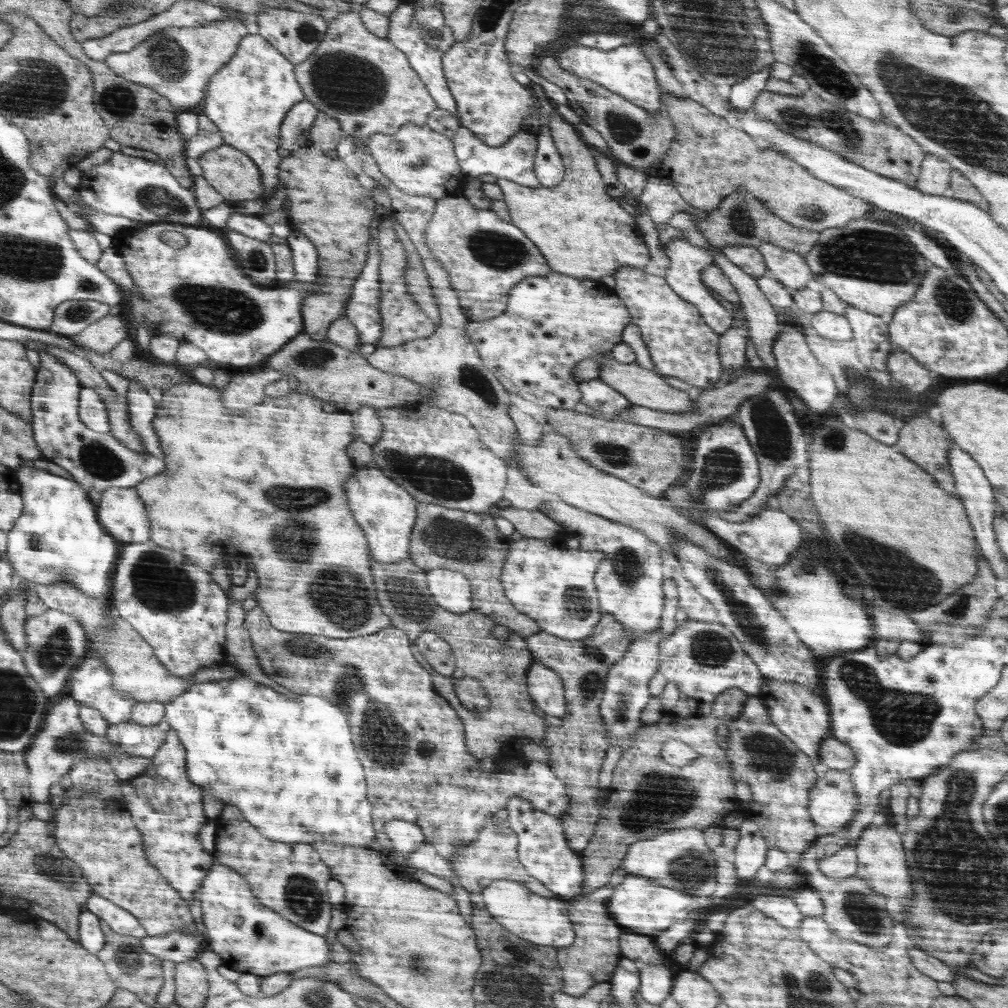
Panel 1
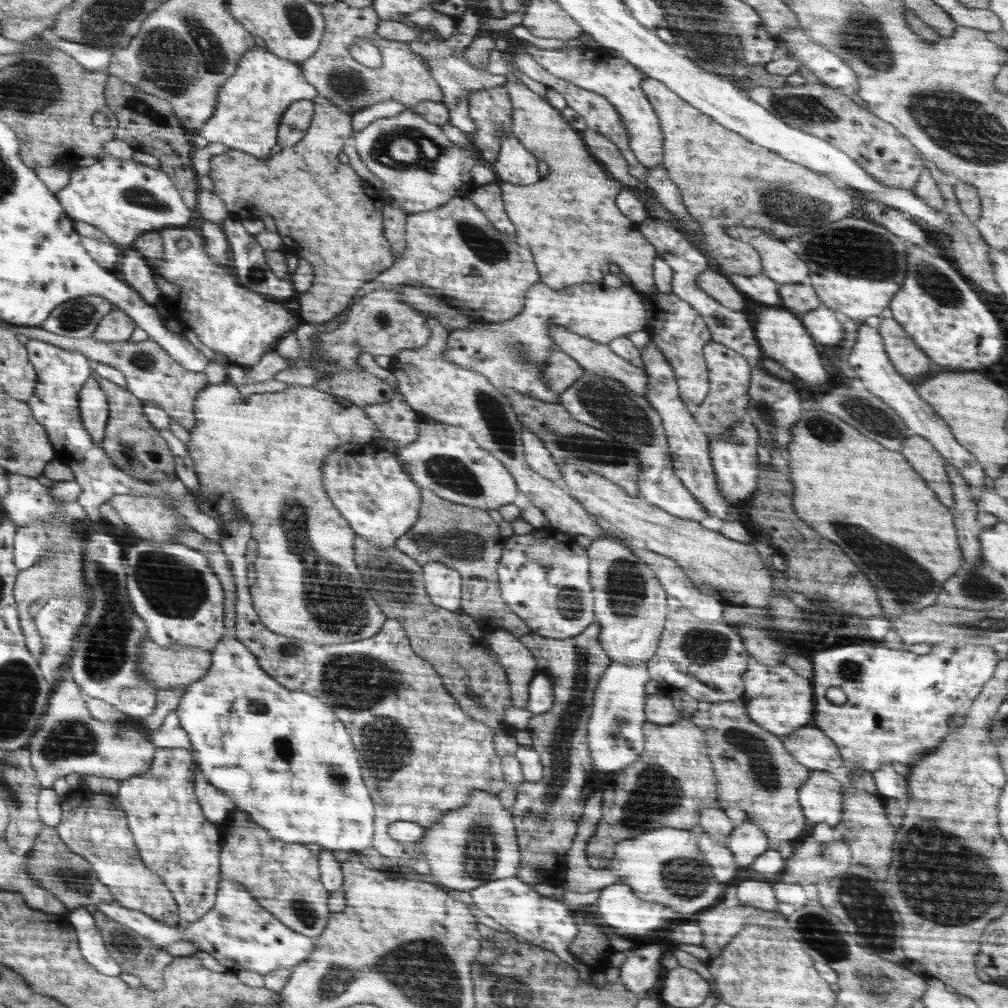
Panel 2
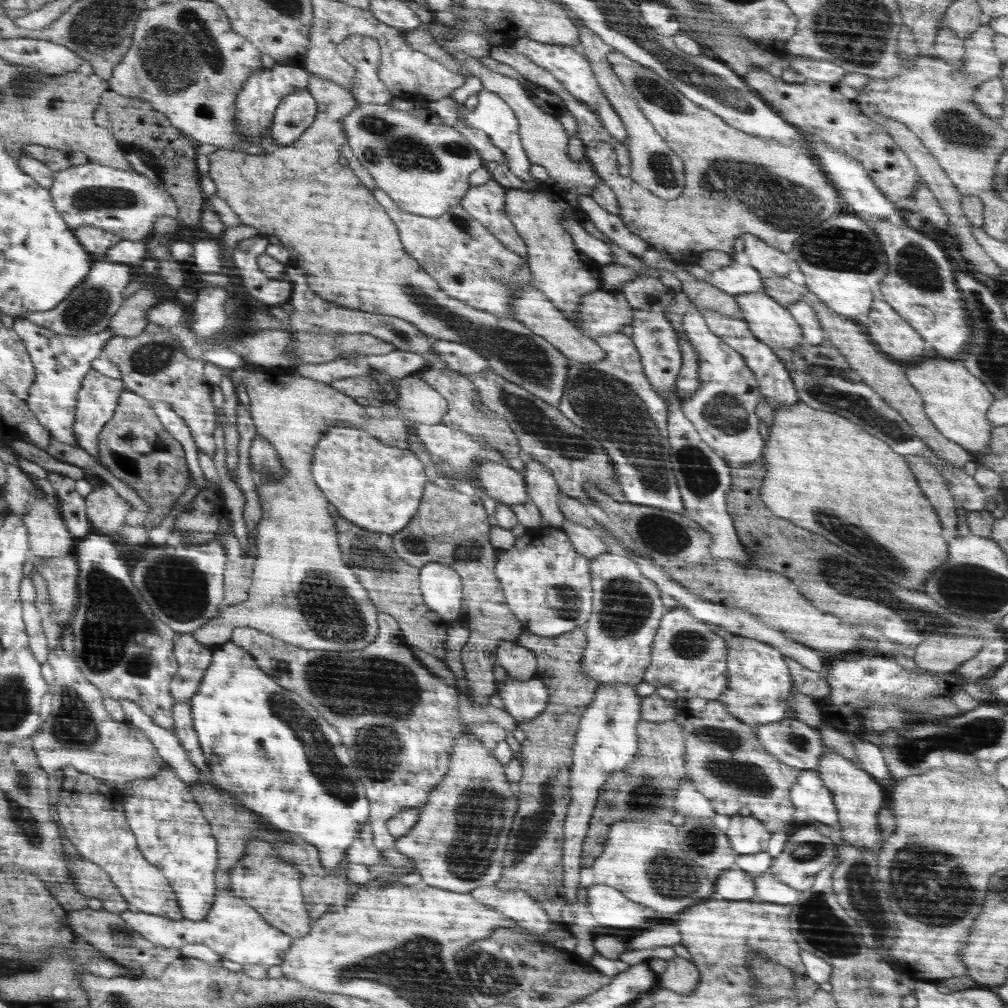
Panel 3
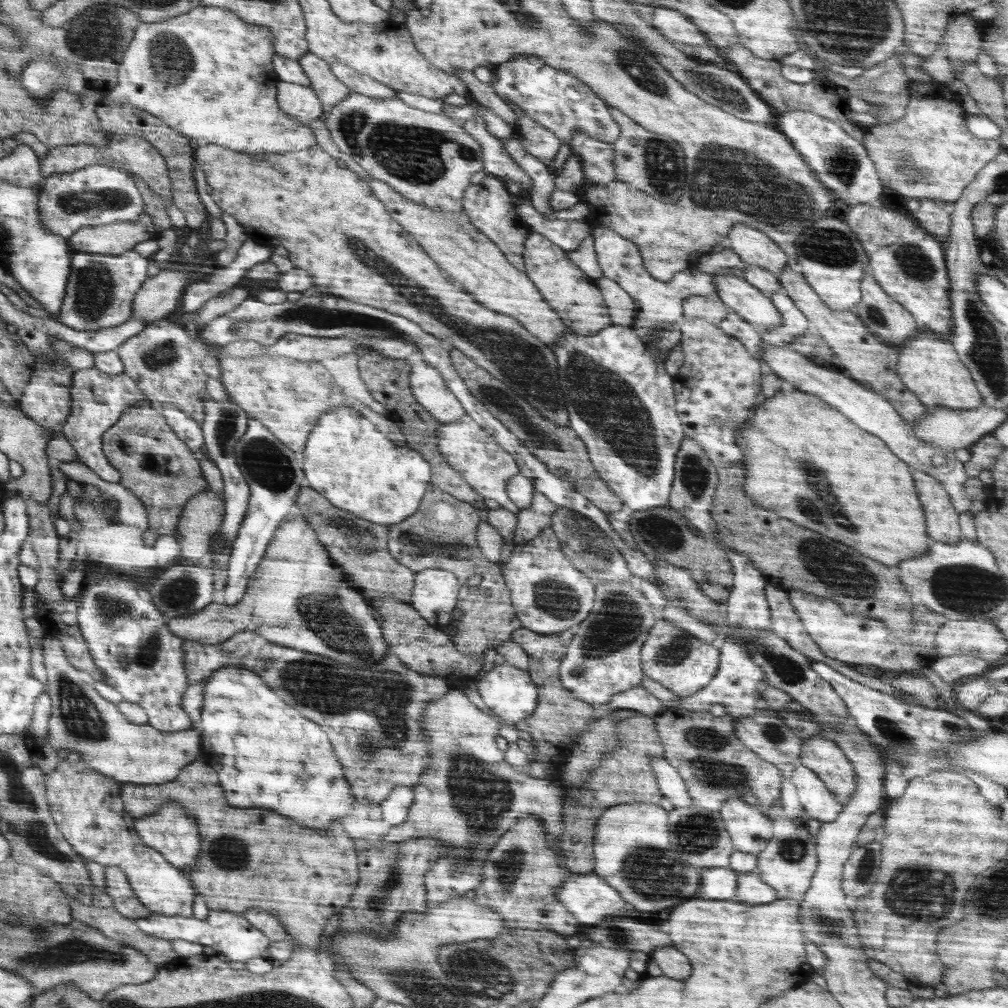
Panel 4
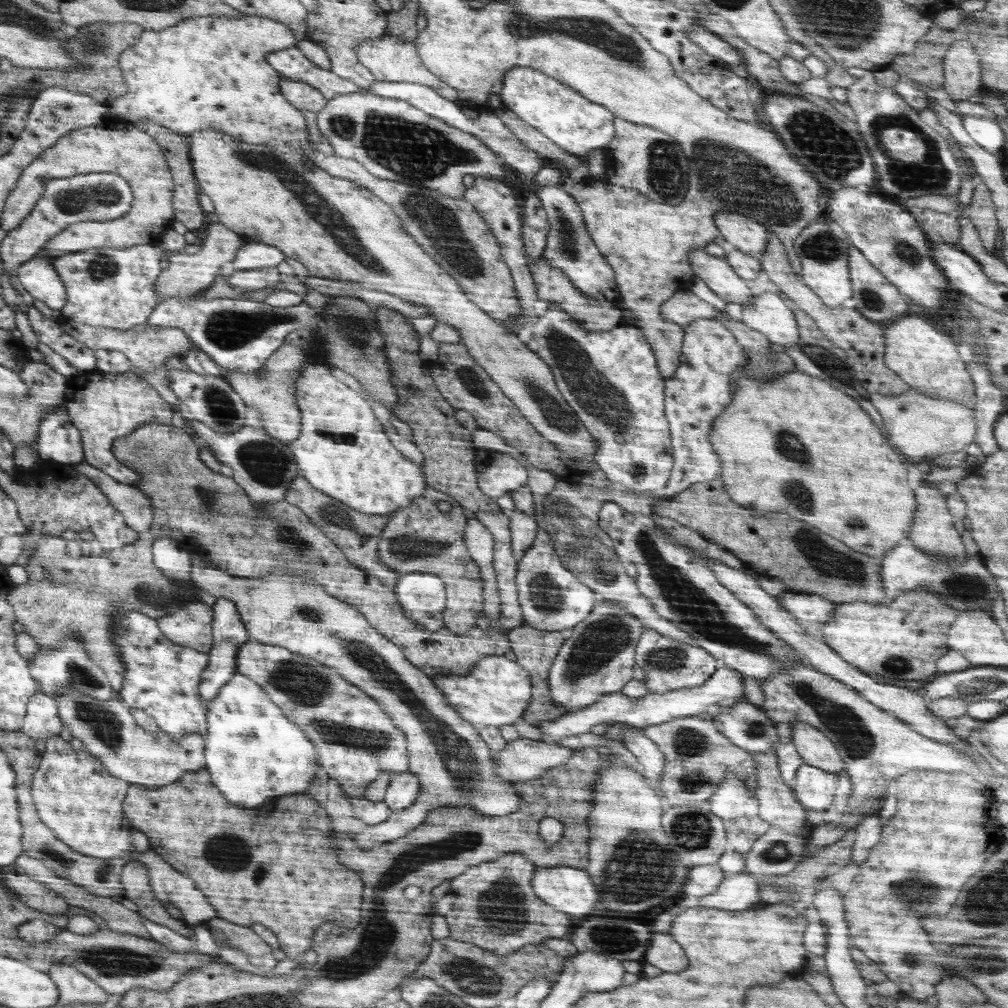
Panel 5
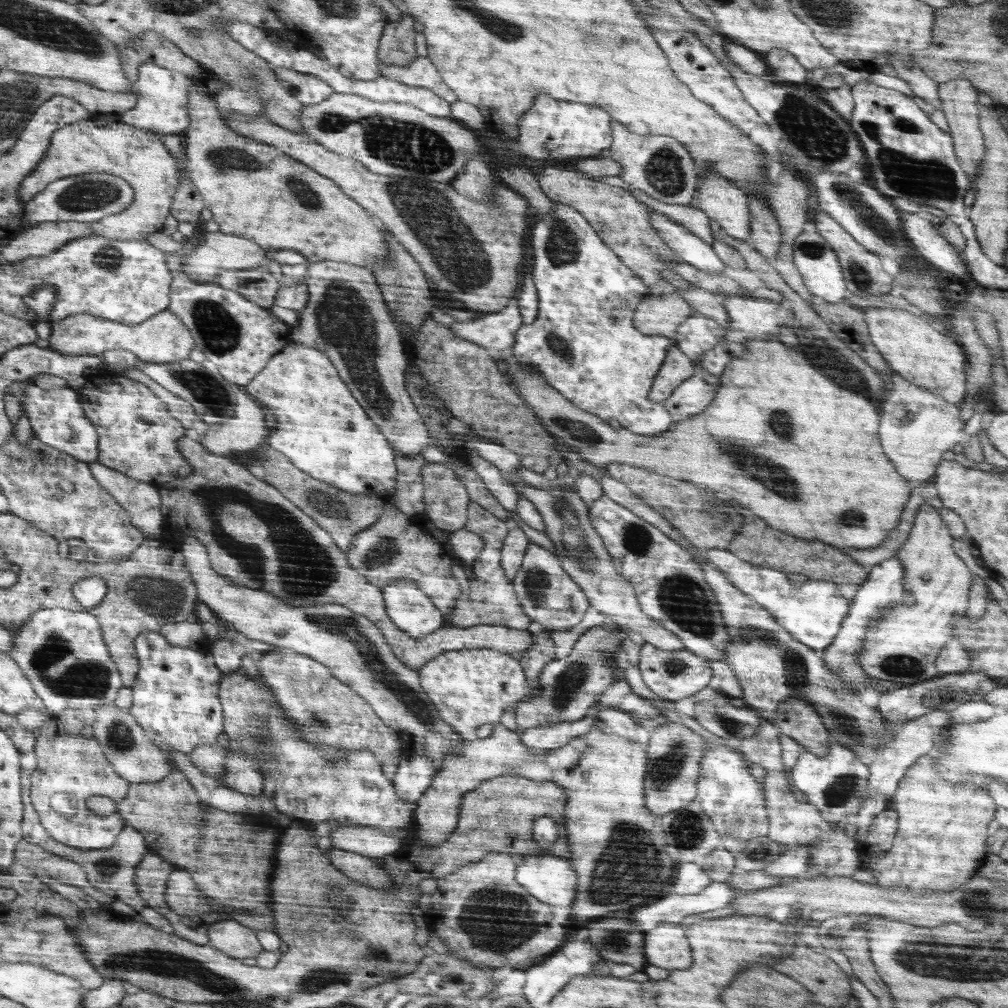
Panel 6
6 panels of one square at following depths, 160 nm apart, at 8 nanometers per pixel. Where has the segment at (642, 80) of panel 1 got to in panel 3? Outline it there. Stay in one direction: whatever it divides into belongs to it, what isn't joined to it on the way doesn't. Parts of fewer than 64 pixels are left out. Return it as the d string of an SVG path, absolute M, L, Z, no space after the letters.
M528 38L517 39L512 48L527 56L539 67L551 72L566 92L570 93L574 99L584 101L590 108L593 108L600 117L604 128L611 134L613 141L625 142L629 138L625 123L617 113L617 110L610 104L609 98L605 95L605 90L598 82L597 75L593 72L593 65L575 47L563 47L562 45L551 45L538 43L536 40Z

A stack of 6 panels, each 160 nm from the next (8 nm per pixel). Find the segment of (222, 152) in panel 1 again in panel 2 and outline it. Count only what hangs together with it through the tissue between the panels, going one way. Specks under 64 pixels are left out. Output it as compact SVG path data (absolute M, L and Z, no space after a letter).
M317 95L314 104L316 114L313 115L305 138L296 146L278 150L266 160L252 156L248 152L230 149L228 152L212 156L208 178L214 184L213 193L224 201L233 217L240 221L258 220L260 212L270 214L276 222L278 228L276 232L288 246L292 246L288 250L302 254L309 263L312 262L314 269L312 286L310 290L297 296L297 302L302 322L320 324L332 321L337 314L346 310L356 292L366 282L374 280L380 272L392 267L395 258L390 243L385 238L383 206L386 202L380 190L362 180L355 169L338 159L338 154L348 146L347 141L353 132L353 114L333 104L328 97Z

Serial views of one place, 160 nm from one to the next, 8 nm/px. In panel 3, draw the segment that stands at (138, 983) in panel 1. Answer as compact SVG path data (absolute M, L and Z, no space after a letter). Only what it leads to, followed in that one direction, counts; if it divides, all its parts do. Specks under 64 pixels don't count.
M84 908L68 912L69 926L73 933L85 937L90 944L100 949L108 959L126 968L132 968L139 978L160 978L165 968L182 956L179 948L168 948L154 944L144 938L120 918L119 914L108 912L106 909L93 910Z

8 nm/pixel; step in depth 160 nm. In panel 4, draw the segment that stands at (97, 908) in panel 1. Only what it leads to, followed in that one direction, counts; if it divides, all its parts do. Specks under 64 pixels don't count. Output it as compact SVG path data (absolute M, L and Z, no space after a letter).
M209 911L206 920L198 920L197 917L164 916L153 914L146 918L134 919L136 927L140 931L166 940L187 940L203 944L209 951L219 956L227 956L234 966L242 966L247 960L256 957L268 958L269 947L272 941L260 929L254 928L246 921L244 916L236 916L228 911Z

